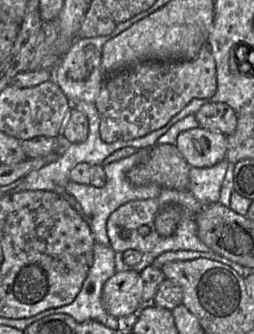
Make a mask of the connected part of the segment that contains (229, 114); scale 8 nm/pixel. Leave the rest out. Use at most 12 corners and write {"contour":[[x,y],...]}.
{"contour":[[209,102],[195,113],[200,127],[231,135],[238,114]]}

